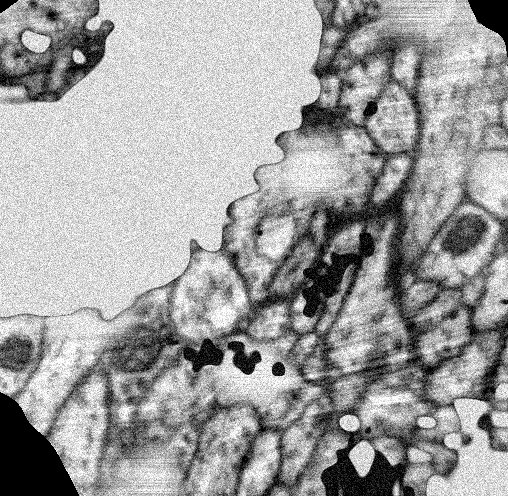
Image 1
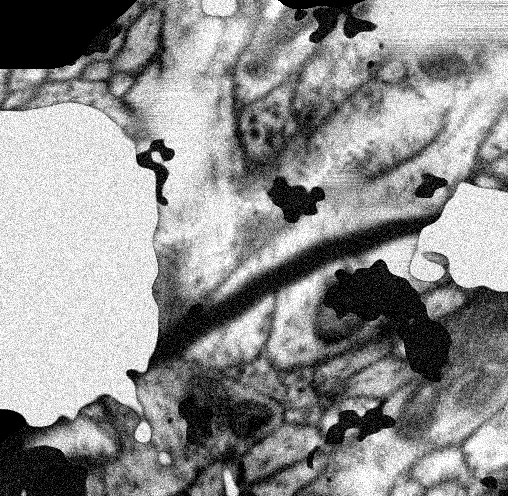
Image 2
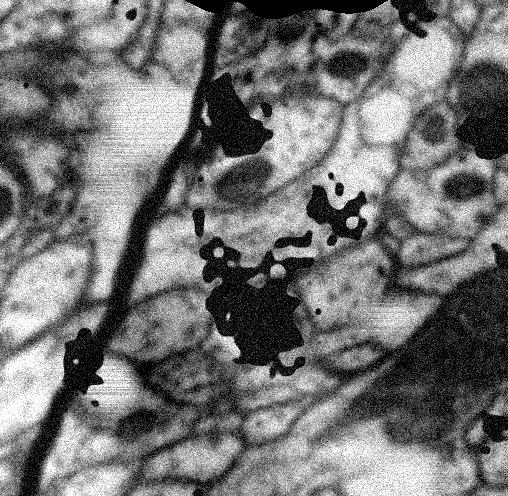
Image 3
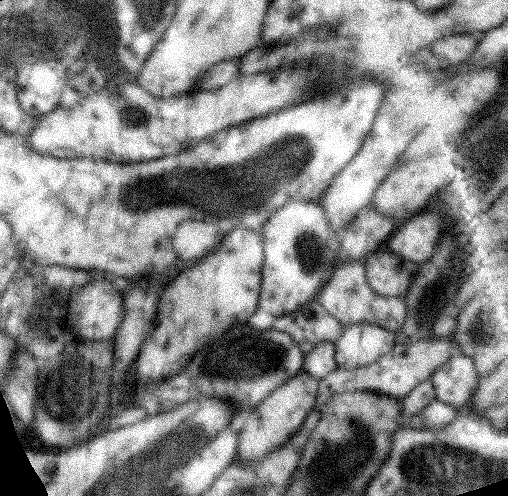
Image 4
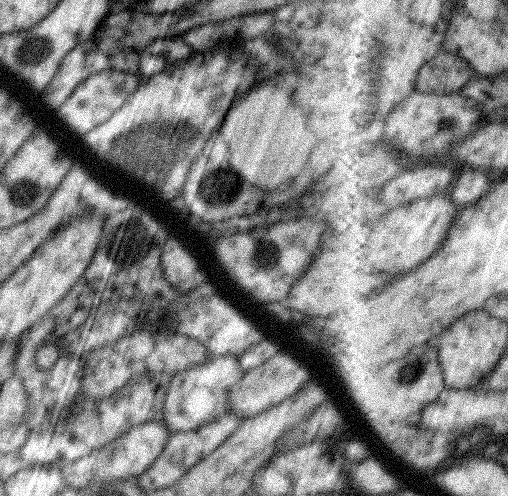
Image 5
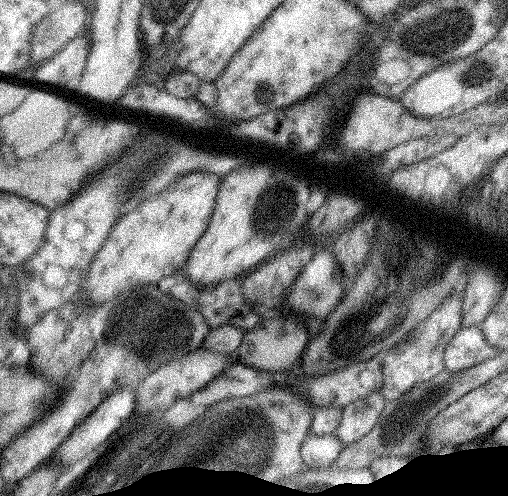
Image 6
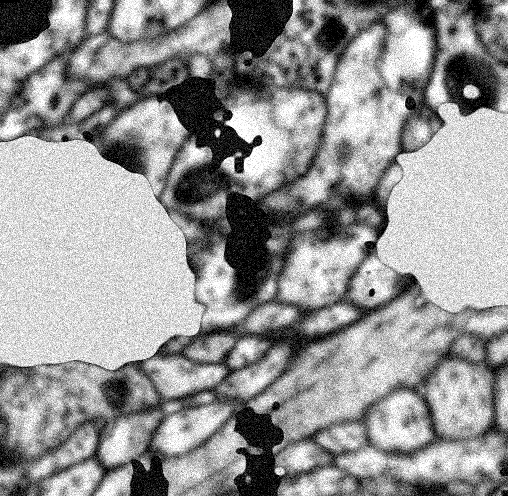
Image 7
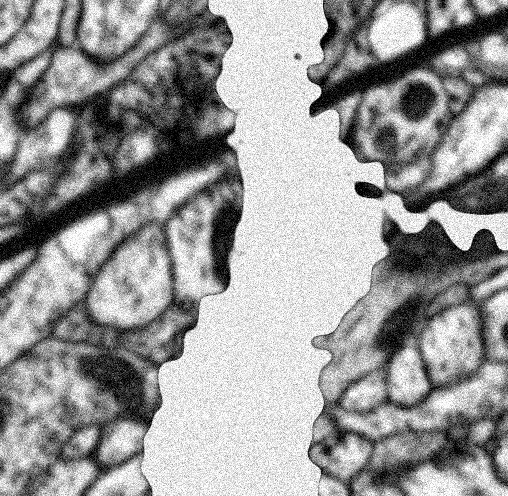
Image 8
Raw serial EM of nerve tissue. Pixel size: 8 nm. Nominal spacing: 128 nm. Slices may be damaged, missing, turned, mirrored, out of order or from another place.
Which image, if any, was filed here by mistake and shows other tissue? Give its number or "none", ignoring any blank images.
none

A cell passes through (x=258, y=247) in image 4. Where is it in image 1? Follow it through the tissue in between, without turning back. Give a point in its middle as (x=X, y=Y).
(x=212, y=299)

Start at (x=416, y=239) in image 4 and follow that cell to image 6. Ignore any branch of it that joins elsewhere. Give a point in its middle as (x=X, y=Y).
(x=353, y=249)

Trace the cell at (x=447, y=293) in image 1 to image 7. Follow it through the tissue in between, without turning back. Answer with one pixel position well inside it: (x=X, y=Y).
(x=297, y=460)

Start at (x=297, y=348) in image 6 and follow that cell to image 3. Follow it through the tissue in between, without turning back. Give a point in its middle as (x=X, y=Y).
(x=269, y=424)

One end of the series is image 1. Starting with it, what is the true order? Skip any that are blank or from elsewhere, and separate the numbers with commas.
1, 5, 7, 8, 3, 2, 6, 4

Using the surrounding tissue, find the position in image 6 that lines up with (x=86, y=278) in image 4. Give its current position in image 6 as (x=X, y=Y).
(x=16, y=208)

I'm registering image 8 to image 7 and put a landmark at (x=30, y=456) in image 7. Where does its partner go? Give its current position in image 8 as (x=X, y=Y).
(x=30, y=444)

